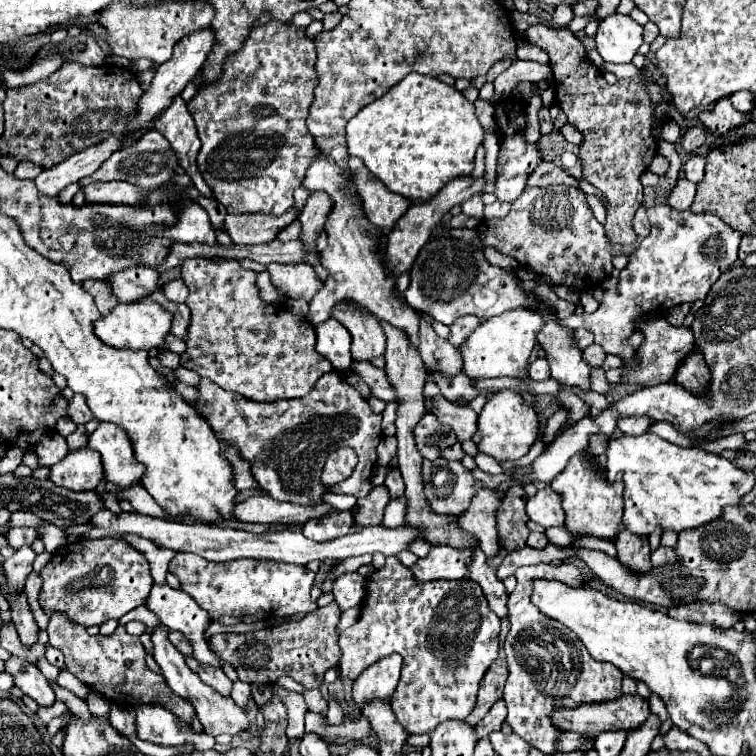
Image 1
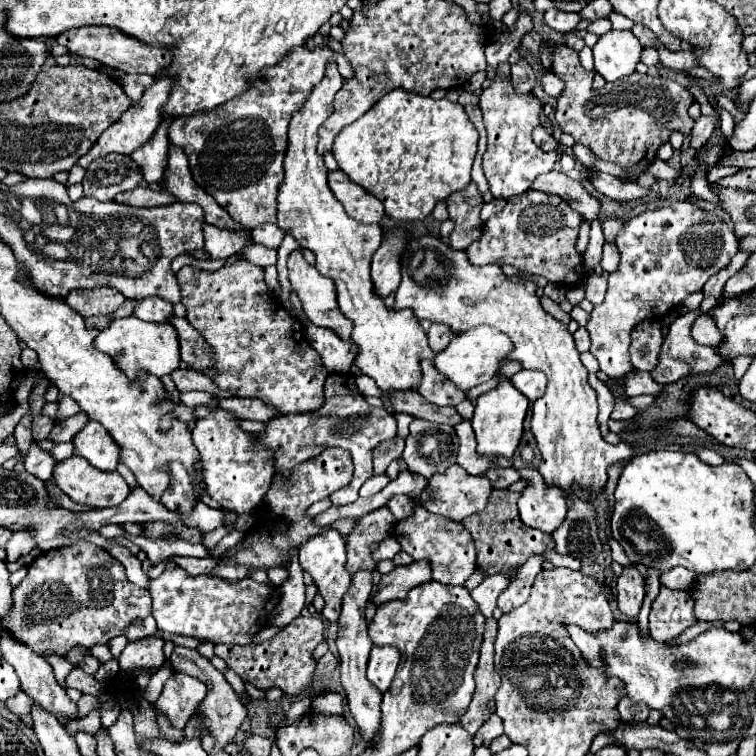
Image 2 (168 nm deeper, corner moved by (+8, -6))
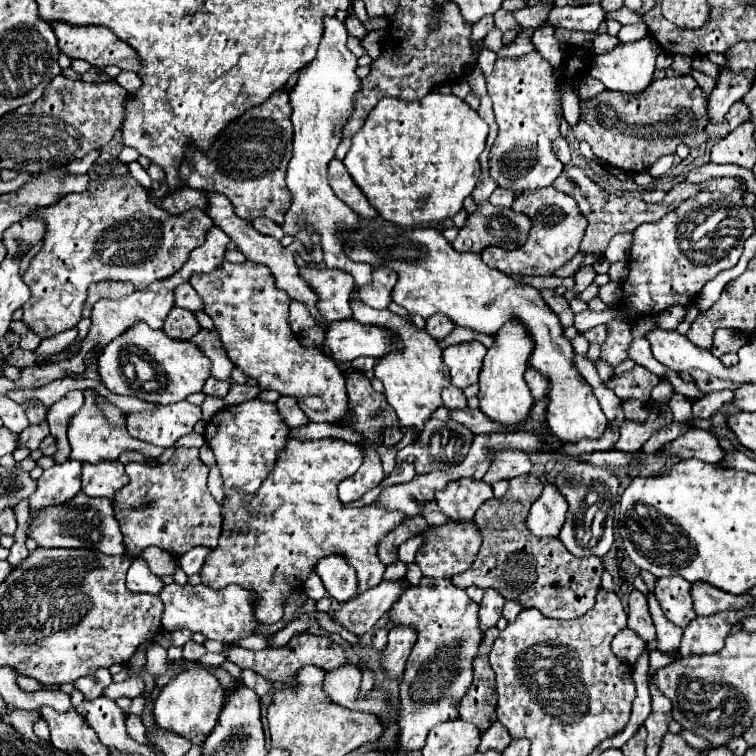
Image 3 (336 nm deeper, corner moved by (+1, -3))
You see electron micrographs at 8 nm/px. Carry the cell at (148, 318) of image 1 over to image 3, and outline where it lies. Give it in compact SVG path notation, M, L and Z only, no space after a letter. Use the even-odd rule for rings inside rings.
M137 323L103 349L97 359L97 371L103 385L111 393L131 395L157 405L171 405L203 389L205 381L211 377L211 361L193 341L175 341L161 329L151 329L147 323Z

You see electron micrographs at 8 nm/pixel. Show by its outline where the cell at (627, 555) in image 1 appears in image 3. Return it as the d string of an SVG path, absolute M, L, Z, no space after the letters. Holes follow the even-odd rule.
M633 591L629 597L629 611L627 611L627 627L631 631L635 631L645 643L655 641L655 627L649 615L649 607L647 607L647 599L643 597L643 593Z

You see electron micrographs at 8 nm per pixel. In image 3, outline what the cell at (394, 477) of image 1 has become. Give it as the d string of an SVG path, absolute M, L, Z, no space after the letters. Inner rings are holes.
M431 501L431 503L425 503L425 507L423 507L423 517L429 521L429 525L433 527L437 527L437 525L443 525L443 523L447 523L449 519L439 511L439 507L437 507L437 503L435 501Z

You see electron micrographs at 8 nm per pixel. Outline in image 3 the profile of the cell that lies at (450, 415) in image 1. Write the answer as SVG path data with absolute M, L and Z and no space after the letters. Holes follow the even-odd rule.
M495 449L495 457L493 459L495 459L493 465L489 467L489 471L483 477L483 481L489 483L489 485L495 483L495 481L501 481L501 479L511 481L513 477L527 475L531 471L531 461L529 461L529 457L523 451L515 451L515 449L497 451Z

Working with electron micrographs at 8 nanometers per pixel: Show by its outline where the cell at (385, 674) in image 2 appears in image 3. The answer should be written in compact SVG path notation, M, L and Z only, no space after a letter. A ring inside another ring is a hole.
M393 627L389 631L389 643L383 651L383 669L387 677L401 677L405 669L405 661L415 645L415 629L413 627Z

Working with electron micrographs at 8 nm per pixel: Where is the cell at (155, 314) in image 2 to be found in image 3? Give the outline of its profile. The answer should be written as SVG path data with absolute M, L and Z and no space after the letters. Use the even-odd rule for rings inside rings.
M173 307L169 317L165 319L165 325L163 325L165 333L171 337L171 339L193 339L197 333L199 333L199 323L195 319L195 315L187 309L179 309L179 307Z

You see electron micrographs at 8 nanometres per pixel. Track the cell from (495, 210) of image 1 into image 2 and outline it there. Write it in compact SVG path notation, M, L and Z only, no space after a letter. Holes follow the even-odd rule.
M492 200L492 202L484 204L484 206L482 206L482 212L480 212L480 220L486 222L490 216L498 214L498 212L504 208L504 204L506 204L506 200Z

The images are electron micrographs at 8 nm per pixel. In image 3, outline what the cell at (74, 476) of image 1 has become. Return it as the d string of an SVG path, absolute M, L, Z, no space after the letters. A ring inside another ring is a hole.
M103 461L103 463L83 463L83 493L89 497L109 497L113 499L115 491L127 485L125 467L121 461Z

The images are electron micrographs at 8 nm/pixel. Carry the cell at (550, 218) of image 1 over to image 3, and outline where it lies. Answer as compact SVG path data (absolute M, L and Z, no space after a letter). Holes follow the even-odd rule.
M555 187L535 189L535 191L523 191L515 197L513 209L517 213L525 213L533 221L533 229L529 231L529 239L521 249L505 251L501 247L487 247L487 251L481 253L483 261L505 275L519 273L519 275L553 275L555 269L565 265L579 253L579 243L583 239L585 231L585 219L579 211L575 199L571 195L565 195L557 191Z

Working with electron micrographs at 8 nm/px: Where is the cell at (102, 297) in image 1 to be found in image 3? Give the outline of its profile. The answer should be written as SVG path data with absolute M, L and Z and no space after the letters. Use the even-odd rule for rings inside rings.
M103 281L103 283L95 283L89 287L89 297L87 303L83 307L83 317L91 317L91 309L95 305L95 301L99 301L101 297L111 297L111 299L119 299L125 295L131 295L135 291L135 287L127 281Z

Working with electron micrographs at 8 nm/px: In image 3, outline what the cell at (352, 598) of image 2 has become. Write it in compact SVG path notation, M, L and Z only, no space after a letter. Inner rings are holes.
M289 439L287 447L283 447L283 455L279 455L279 463L275 463L275 471L263 481L263 487L255 491L255 495L243 495L243 491L225 491L225 499L221 503L223 517L223 533L217 549L213 549L203 567L201 579L205 585L213 589L221 589L227 585L239 585L255 593L255 619L263 625L277 623L283 617L283 607L293 591L303 589L307 577L315 571L319 559L327 555L343 555L349 565L357 571L359 593L381 583L385 573L385 565L377 557L379 541L393 531L407 515L401 511L387 511L372 505L363 507L345 507L337 497L337 485L351 477L363 463L363 447L355 443L347 443L343 439L319 439L319 441L297 441Z

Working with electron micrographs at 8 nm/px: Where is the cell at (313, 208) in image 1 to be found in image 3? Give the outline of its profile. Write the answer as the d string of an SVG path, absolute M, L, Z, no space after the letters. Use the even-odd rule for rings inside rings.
M301 267L301 275L319 295L319 311L325 321L333 323L341 319L351 319L349 299L355 283L347 271Z

